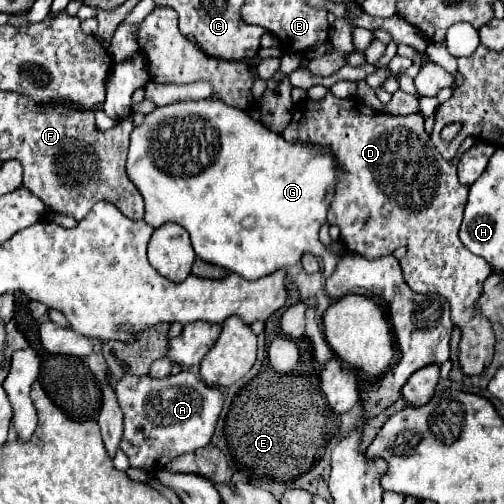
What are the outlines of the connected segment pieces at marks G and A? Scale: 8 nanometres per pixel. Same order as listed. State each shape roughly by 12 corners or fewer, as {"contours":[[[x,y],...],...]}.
{"contours":[[[216,99],[156,107],[144,221],[248,281],[333,258],[346,173]],[[192,371],[116,383],[120,449],[162,469],[208,445],[222,393]]]}

